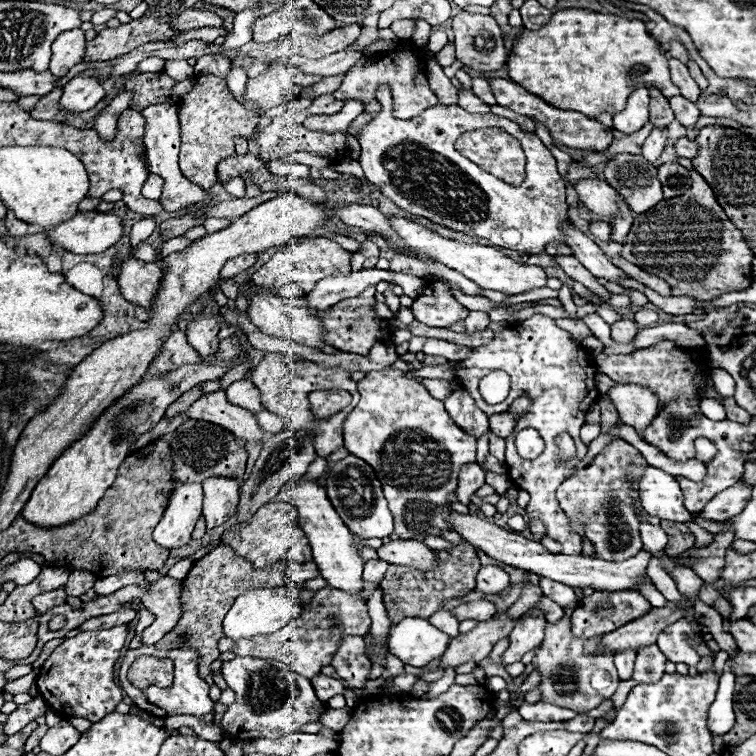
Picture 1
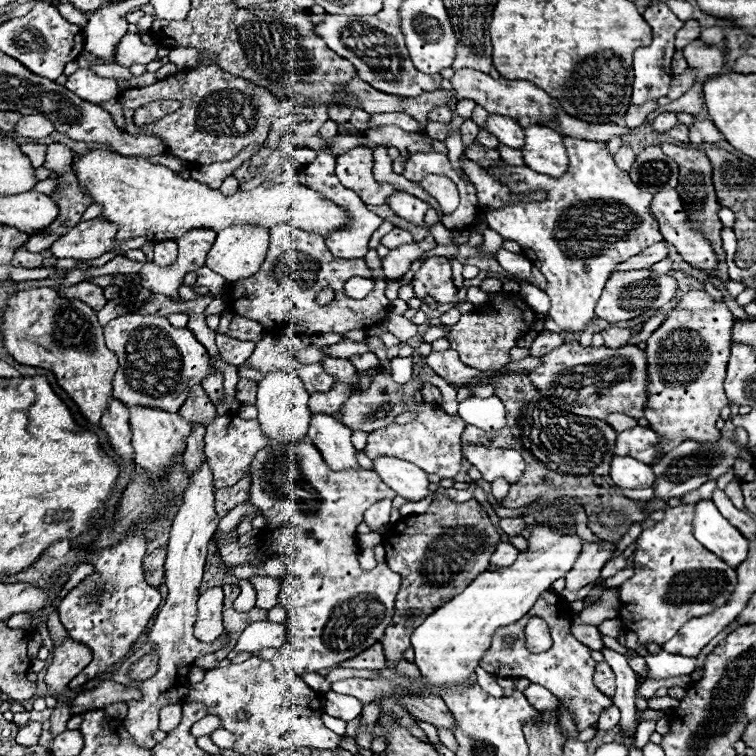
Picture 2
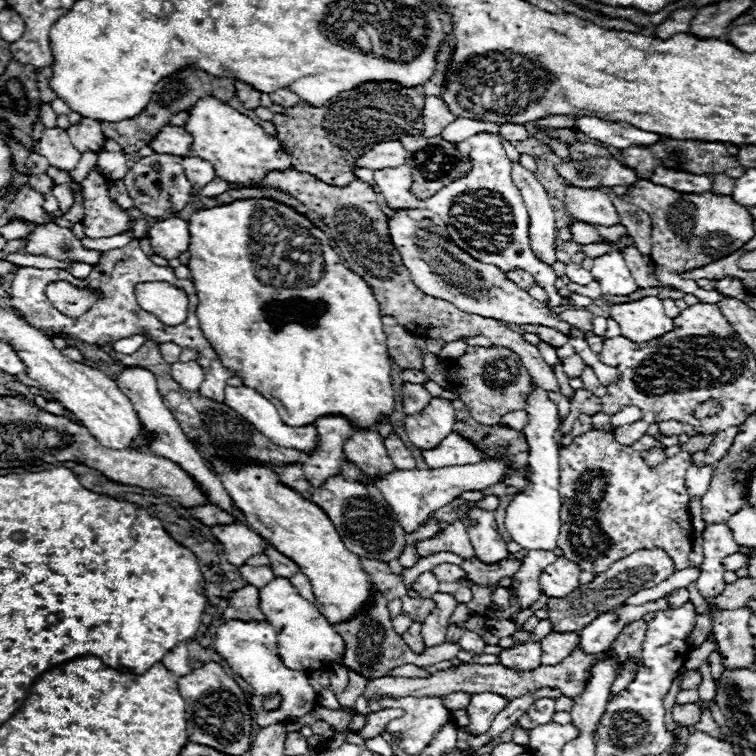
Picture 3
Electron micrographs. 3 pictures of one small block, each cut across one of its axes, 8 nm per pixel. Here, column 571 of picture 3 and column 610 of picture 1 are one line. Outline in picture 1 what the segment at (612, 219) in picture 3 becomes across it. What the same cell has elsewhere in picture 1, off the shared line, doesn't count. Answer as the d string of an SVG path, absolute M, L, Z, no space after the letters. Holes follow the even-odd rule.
M584 178L574 184L578 200L592 212L602 214L602 216L614 216L618 212L616 206L616 190L606 184L602 178Z

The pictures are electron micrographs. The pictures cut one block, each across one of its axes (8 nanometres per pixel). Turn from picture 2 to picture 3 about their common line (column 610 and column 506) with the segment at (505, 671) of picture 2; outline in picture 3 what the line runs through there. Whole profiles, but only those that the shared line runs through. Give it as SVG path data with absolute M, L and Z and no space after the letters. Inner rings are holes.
M490 692L474 694L472 700L470 700L470 704L466 706L466 712L468 712L468 716L470 716L470 724L466 726L468 738L488 732L488 728L492 726L494 716L496 716L500 710L504 710L506 706L508 706L508 700L506 700L504 696L490 694Z

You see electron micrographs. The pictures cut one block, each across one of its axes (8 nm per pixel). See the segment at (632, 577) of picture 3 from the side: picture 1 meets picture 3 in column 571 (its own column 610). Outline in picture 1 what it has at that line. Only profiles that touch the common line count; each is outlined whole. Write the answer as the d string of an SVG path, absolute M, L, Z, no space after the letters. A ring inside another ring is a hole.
M594 592L580 600L576 610L572 612L572 634L576 638L594 638L604 636L652 610L650 602L640 592Z

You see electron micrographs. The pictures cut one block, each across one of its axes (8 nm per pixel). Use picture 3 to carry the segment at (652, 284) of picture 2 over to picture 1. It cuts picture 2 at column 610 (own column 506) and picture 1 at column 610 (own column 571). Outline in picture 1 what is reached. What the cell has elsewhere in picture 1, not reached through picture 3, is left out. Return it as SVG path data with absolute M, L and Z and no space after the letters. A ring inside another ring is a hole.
M618 320L618 322L614 322L614 324L610 324L610 328L612 328L612 340L616 340L616 342L632 342L632 338L638 334L638 324L636 322L632 322L632 320Z

